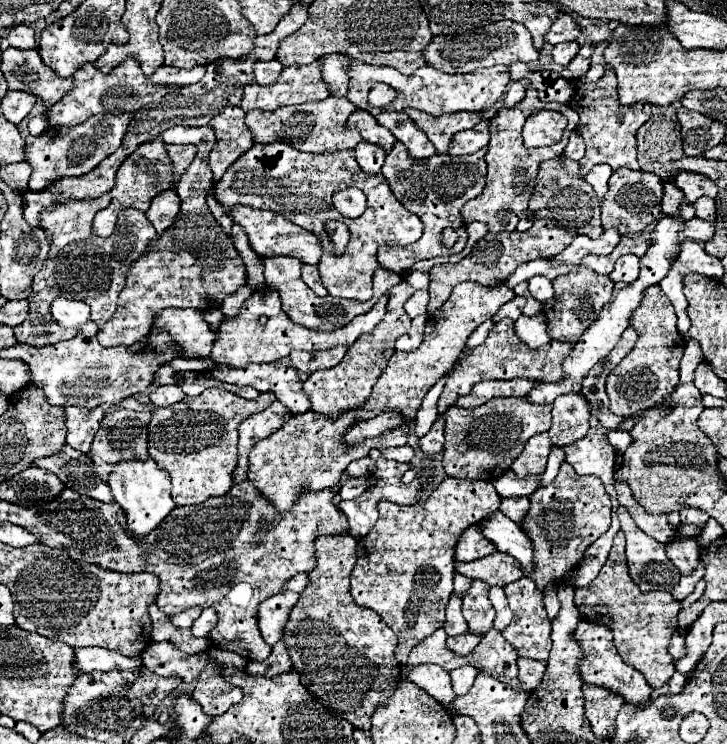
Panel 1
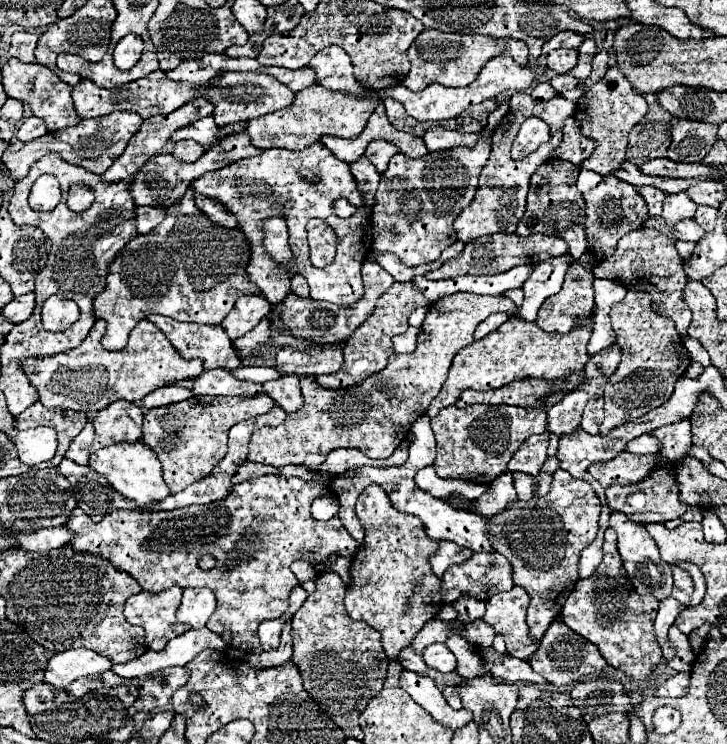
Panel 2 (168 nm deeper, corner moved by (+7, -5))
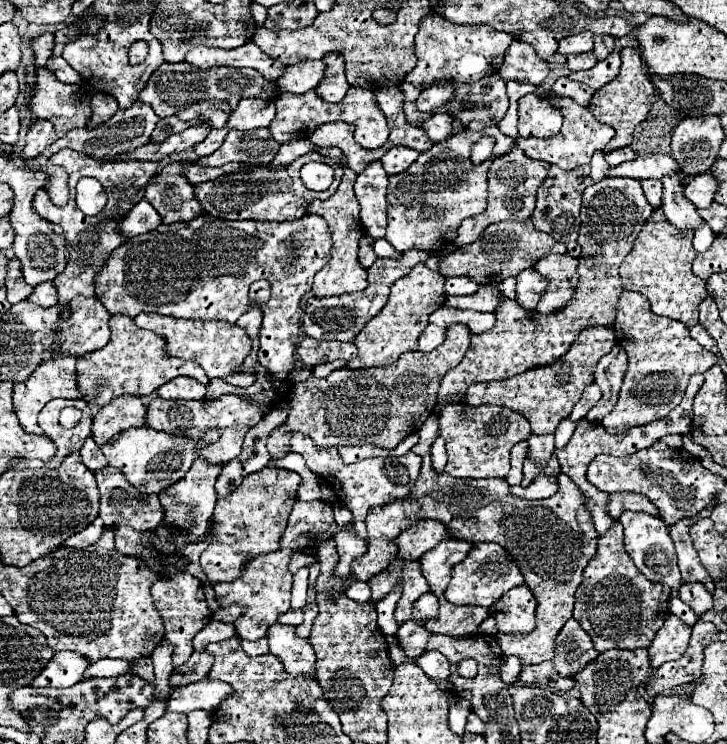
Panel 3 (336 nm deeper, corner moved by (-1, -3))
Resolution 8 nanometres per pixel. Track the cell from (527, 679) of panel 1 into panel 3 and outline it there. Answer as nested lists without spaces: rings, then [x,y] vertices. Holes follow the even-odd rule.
[[[569,619],[557,635],[557,651],[555,651],[555,669],[561,677],[573,677],[579,669],[583,669],[589,661],[593,661],[599,653],[595,651],[591,637]]]

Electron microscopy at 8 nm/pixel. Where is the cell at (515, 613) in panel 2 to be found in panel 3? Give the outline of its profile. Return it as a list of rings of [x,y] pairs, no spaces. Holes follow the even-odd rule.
[[[527,585],[507,591],[491,609],[501,633],[527,633],[535,627],[537,599]]]

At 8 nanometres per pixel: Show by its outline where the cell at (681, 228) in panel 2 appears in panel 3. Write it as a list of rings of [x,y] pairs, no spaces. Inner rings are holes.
[[[679,173],[663,177],[661,209],[665,211],[667,219],[683,231],[695,231],[703,223],[697,209],[691,207],[691,201],[683,195],[683,181]]]

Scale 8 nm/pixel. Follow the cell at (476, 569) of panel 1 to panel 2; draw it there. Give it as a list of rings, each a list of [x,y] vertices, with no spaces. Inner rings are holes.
[[[475,553],[469,561],[451,565],[445,575],[443,575],[443,585],[441,585],[441,595],[445,603],[453,603],[455,599],[461,597],[461,593],[467,593],[475,599],[487,601],[495,593],[509,591],[513,587],[513,571],[509,561],[501,553]]]

